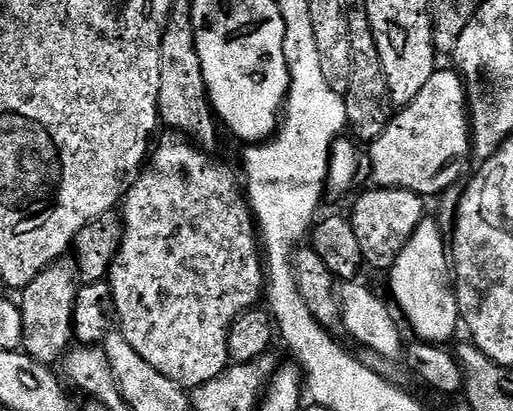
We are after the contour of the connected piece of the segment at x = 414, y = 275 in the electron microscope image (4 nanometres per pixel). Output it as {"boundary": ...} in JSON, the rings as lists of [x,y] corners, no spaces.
{"boundary":[[[426,217],[414,229],[410,241],[398,253],[390,269],[392,295],[404,314],[403,322],[412,326],[417,340],[425,343],[447,344],[448,338],[461,326],[462,320],[455,290],[450,286],[450,247],[445,232],[435,218]]]}

